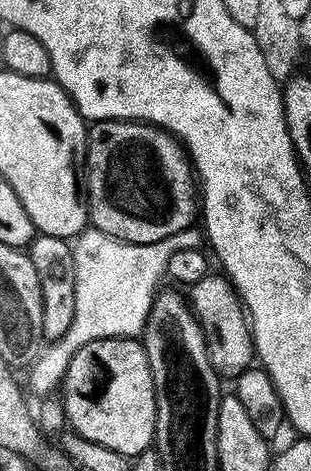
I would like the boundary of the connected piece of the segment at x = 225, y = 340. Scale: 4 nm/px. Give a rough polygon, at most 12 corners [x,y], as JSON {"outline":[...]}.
{"outline":[[224,274],[188,288],[187,302],[219,373],[254,362],[245,308]]}

